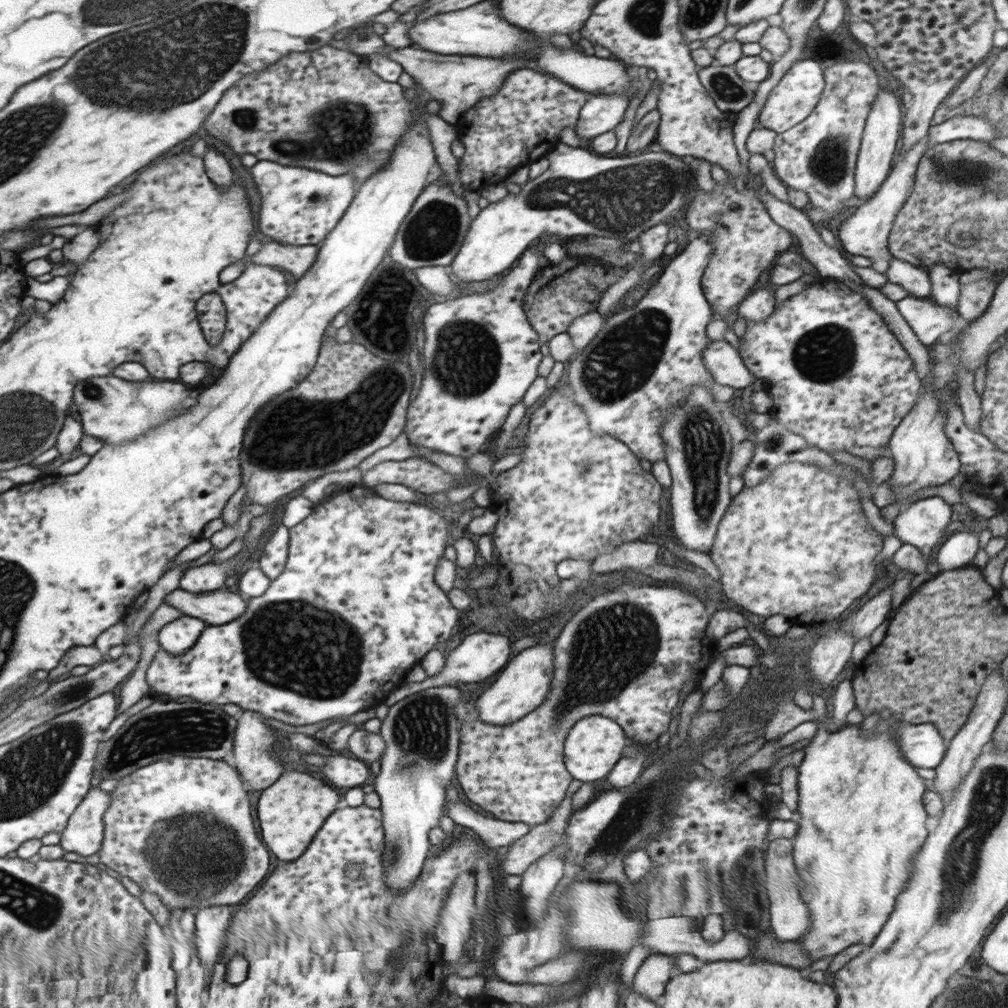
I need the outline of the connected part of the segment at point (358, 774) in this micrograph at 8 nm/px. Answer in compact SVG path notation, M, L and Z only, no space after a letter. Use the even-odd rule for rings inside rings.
M344 755L330 756L328 762L320 768L320 772L324 778L328 778L328 782L342 788L360 787L370 776L370 770L365 761Z

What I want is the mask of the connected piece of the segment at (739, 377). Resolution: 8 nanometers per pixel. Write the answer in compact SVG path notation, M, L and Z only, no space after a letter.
M714 341L704 350L704 364L714 381L734 390L753 386L756 378L742 362L738 350L724 341Z

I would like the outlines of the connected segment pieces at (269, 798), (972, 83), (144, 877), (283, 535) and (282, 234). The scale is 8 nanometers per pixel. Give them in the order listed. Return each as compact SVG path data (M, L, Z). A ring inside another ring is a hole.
M284 772L280 780L262 790L260 796L262 800L258 800L258 820L262 820L262 840L276 858L286 862L302 856L340 800L338 791L300 772Z
M994 47L989 52L989 55L980 62L980 64L970 70L964 77L964 80L961 80L962 84L958 84L958 88L955 88L956 92L954 92L954 94L950 93L942 103L944 103L945 106L958 106L962 104L962 102L969 101L970 98L974 96L976 90L980 88L980 82L982 82L982 79L986 76L988 69L1001 50L1001 48Z
M184 755L151 762L123 776L111 791L110 808L103 816L104 840L97 852L101 865L116 871L120 876L128 876L142 891L157 894L169 910L188 908L197 912L196 896L206 898L205 906L242 902L266 878L270 870L270 852L262 840L258 840L250 794L244 790L242 781L240 773L230 765L228 759L214 760ZM226 826L230 826L236 834L230 836L230 828ZM236 836L240 838L242 850L246 854L244 862L240 846L236 844Z
M280 525L264 546L264 551L258 560L260 569L273 581L284 570L289 553L289 528Z
M266 160L257 162L250 172L262 202L258 228L273 241L292 246L322 243L341 221L358 189L358 184L350 172L340 176L328 176L316 170L308 168L304 170L298 166L280 166Z

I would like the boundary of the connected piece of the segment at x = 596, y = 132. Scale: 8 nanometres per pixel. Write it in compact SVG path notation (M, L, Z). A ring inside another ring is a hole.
M592 94L580 109L575 133L580 139L590 140L614 131L633 97L634 94Z

